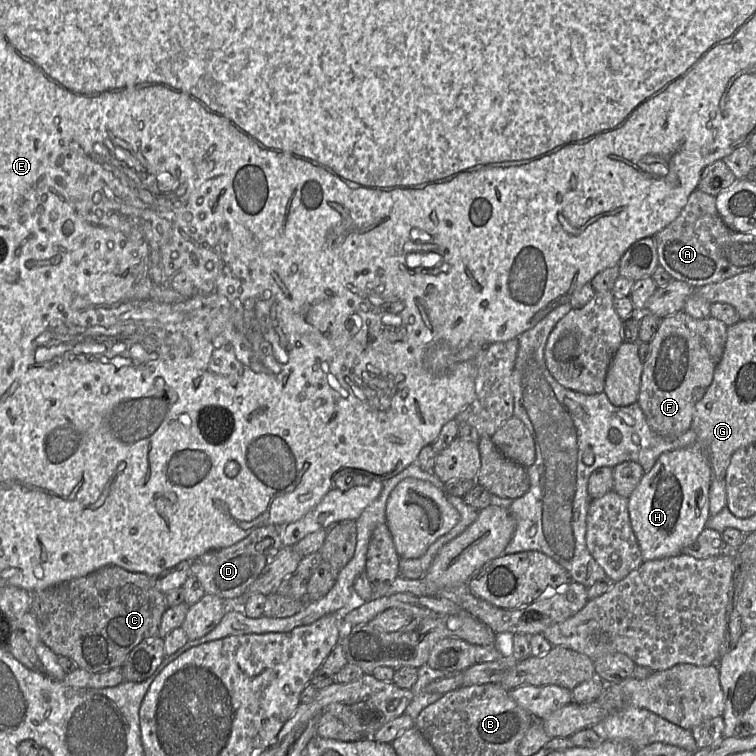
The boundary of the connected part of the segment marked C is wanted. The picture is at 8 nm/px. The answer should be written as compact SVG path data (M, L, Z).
M106 566L83 577L30 592L30 613L35 616L41 641L57 656L72 659L78 668L91 674L122 668L130 651L142 641L158 637L166 597L157 588L157 578Z

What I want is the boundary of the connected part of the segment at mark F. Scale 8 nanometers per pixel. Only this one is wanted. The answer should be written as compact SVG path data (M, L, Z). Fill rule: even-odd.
M681 311L661 320L659 328L647 343L650 348L649 358L643 362L641 386L638 403L646 417L649 427L662 437L678 437L691 429L696 400L694 389L708 388L714 376L715 368L720 362L727 341L727 326L712 316L696 319Z

